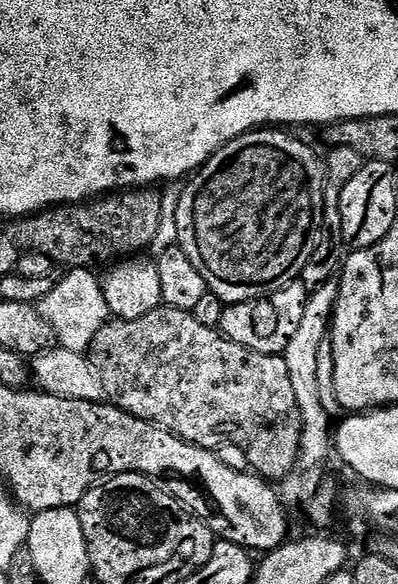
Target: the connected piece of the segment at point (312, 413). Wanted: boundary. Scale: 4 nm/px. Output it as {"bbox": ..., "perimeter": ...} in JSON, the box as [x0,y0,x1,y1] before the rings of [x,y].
{"bbox":[278,281,338,508],"perimeter":[[[335,281],[327,282],[315,287],[308,295],[306,313],[298,323],[290,344],[286,344],[283,358],[286,368],[290,368],[290,384],[294,388],[294,400],[298,400],[300,419],[302,420],[302,436],[300,437],[300,451],[296,457],[296,469],[290,471],[279,483],[278,493],[285,507],[293,508],[299,502],[311,503],[317,491],[320,490],[324,474],[324,465],[328,457],[334,454],[334,422],[326,410],[322,408],[322,396],[318,384],[318,348],[322,348],[329,341],[332,329],[332,313],[336,311],[336,292],[338,286]]]}

